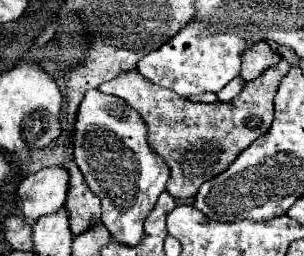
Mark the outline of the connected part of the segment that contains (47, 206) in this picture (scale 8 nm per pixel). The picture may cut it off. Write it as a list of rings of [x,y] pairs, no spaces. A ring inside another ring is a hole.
[[[48,167],[26,177],[18,187],[24,217],[36,221],[42,215],[58,211],[66,201],[68,183],[66,167]]]

